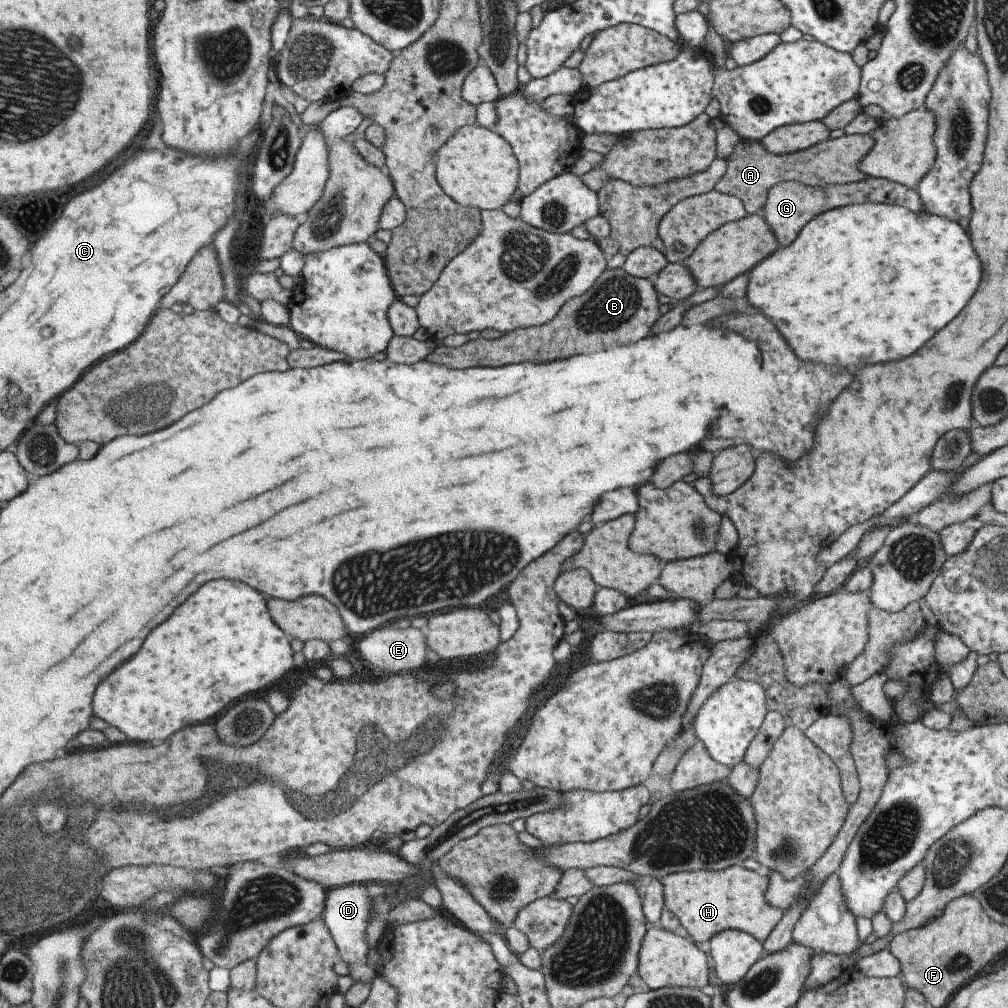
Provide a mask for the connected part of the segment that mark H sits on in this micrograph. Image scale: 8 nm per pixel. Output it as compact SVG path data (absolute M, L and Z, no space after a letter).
M732 865L719 871L682 871L660 880L664 909L671 912L695 944L705 945L719 932L734 929L753 936L761 944L780 922L782 911L765 901L768 876Z

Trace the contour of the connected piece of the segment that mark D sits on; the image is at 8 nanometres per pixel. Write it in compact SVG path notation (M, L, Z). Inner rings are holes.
M369 884L348 885L339 887L329 892L329 900L325 910L325 923L332 932L333 939L336 941L339 949L339 960L345 960L349 964L349 977L353 982L371 982L377 976L377 970L369 966L369 952L371 946L367 942L367 924L371 922L371 892L369 892Z

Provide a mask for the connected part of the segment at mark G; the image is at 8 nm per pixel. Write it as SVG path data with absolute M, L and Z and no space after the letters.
M869 178L841 185L827 185L825 187L805 186L793 181L783 181L769 188L765 205L759 212L765 224L769 226L769 232L777 240L777 249L789 246L801 228L815 216L823 212L861 203L889 204L904 207L910 212L922 212L919 196L914 189L909 189L901 184L881 178Z

